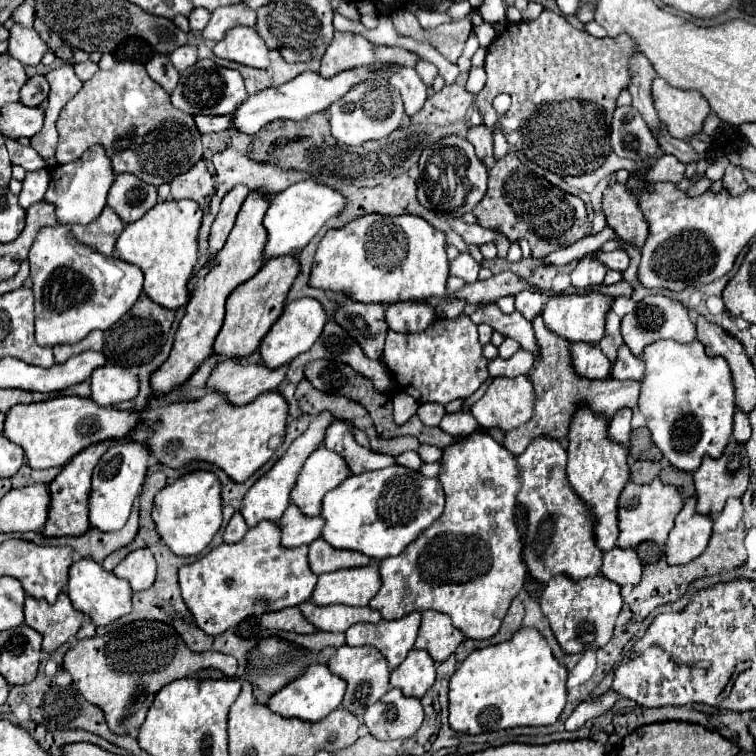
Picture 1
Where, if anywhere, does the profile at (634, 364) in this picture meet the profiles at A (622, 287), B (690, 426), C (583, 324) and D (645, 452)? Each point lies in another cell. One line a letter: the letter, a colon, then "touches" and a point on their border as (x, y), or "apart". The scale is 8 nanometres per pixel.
A: apart
B: touches (644, 367)
C: apart
D: apart

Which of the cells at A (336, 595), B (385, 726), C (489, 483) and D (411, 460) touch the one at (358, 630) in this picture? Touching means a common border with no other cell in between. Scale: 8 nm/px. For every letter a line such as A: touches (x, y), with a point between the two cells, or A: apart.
A: apart
B: apart
C: touches (401, 617)
D: apart

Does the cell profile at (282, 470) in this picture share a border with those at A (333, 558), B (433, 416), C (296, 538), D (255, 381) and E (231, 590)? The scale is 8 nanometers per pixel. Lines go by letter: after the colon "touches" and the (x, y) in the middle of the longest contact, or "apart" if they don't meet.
A: apart
B: apart
C: touches (284, 513)
D: apart
E: touches (262, 521)

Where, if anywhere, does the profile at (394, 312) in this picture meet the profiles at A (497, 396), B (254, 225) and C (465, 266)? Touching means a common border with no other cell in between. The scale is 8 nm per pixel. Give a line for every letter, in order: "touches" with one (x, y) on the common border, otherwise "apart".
A: apart
B: apart
C: apart

